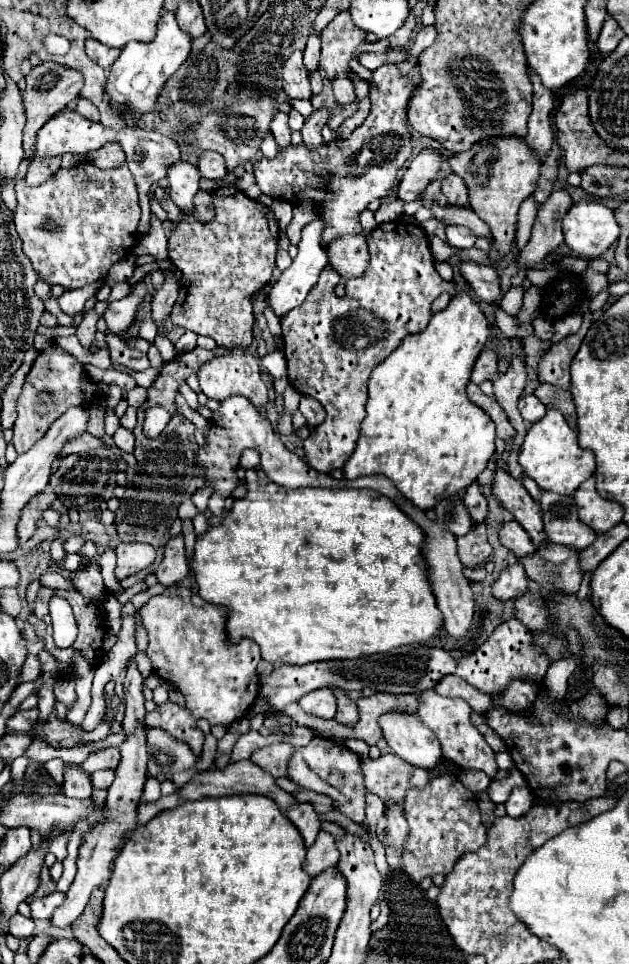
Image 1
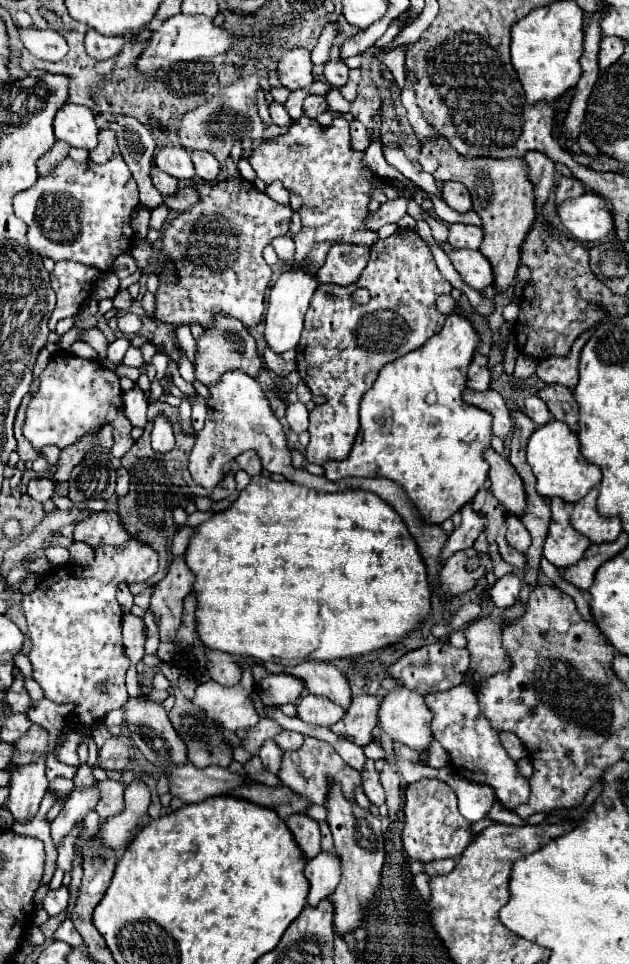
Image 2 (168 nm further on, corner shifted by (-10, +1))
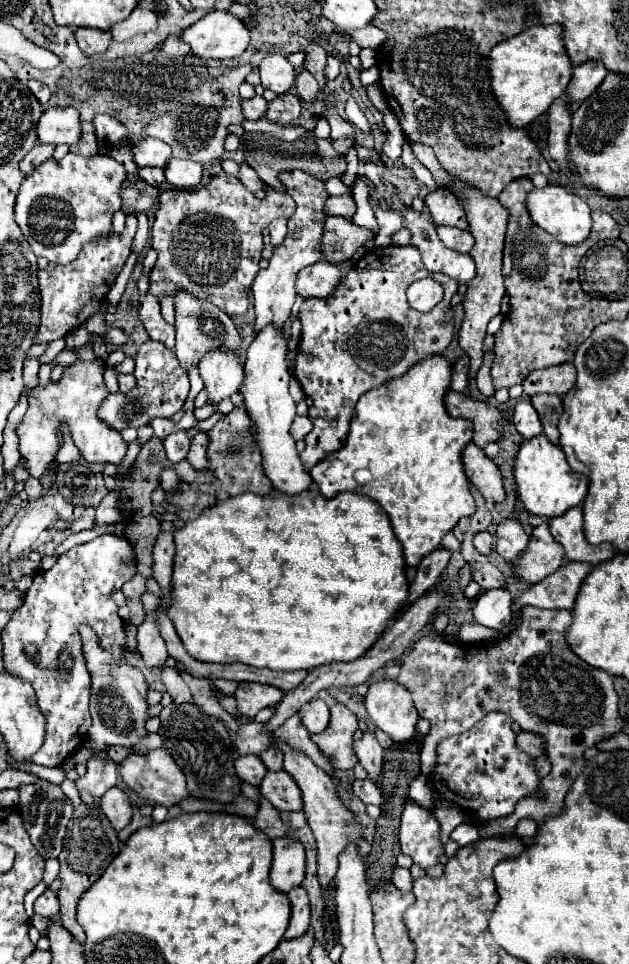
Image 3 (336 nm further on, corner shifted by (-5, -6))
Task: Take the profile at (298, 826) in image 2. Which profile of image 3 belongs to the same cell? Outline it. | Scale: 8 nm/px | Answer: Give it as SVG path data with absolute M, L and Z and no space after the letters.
M289 836L273 840L273 864L271 884L275 890L287 894L293 886L299 886L305 878L305 850Z

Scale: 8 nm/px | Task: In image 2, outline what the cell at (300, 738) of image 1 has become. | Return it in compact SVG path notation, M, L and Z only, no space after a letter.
M282 731L274 741L278 743L278 747L282 747L282 749L286 749L286 751L294 751L294 749L302 747L304 739L306 739L306 737L304 737L302 733L296 733L296 731Z

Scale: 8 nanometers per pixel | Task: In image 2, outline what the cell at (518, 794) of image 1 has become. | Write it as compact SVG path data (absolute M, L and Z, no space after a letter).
M458 685L448 691L430 693L424 697L424 701L434 715L432 719L434 739L440 741L440 745L448 751L458 773L468 781L490 785L496 791L498 801L506 809L514 809L526 803L526 799L530 797L530 783L518 773L516 763L506 755L504 747L500 745L498 731L494 731L488 719L482 715L474 691L466 685Z

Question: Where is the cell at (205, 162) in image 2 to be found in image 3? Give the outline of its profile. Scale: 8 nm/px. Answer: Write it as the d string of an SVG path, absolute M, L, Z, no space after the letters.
M171 158L165 164L163 174L165 174L165 182L169 182L175 188L193 188L201 182L201 170L203 166L197 162Z

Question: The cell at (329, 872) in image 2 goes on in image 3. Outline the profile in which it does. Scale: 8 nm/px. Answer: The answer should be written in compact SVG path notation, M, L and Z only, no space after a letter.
M303 886L293 888L287 896L291 902L291 920L289 920L289 926L287 926L287 932L283 938L291 940L291 938L299 938L301 934L305 934L309 930L311 912L309 912L309 896Z

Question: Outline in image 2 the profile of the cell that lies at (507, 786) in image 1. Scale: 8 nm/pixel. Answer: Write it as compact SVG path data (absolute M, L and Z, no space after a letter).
M446 767L444 769L434 769L434 773L430 773L430 777L442 779L444 783L448 783L456 791L458 809L472 823L486 819L492 805L498 803L498 797L494 795L492 787L486 787L482 783L480 785L470 783L470 781L462 779L460 775L456 775L454 771L446 771Z

